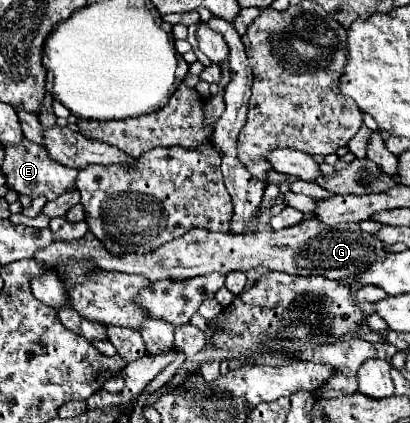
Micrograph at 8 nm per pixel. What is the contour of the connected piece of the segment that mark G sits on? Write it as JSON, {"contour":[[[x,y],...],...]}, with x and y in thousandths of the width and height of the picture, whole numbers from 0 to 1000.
{"contour":[[[746,511],[722,534],[693,539],[693,544],[629,544],[620,553],[537,553],[512,548],[493,539],[468,539],[449,558],[395,577],[376,596],[302,596],[298,605],[278,605],[249,586],[249,572],[215,548],[195,567],[156,572],[132,567],[117,586],[102,586],[93,605],[83,605],[88,624],[132,634],[146,619],[161,619],[171,610],[185,610],[195,619],[224,619],[244,638],[278,638],[278,643],[307,643],[307,648],[341,648],[356,652],[366,667],[420,657],[420,662],[449,662],[473,652],[498,652],[512,643],[556,648],[566,638],[605,643],[615,634],[654,634],[678,638],[717,652],[795,652],[805,662],[829,667],[859,667],[859,657],[873,648],[873,638],[888,638],[902,615],[937,605],[937,582],[927,567],[917,567],[907,553],[888,553],[883,544],[859,544],[844,534],[795,534],[766,511]]]}

